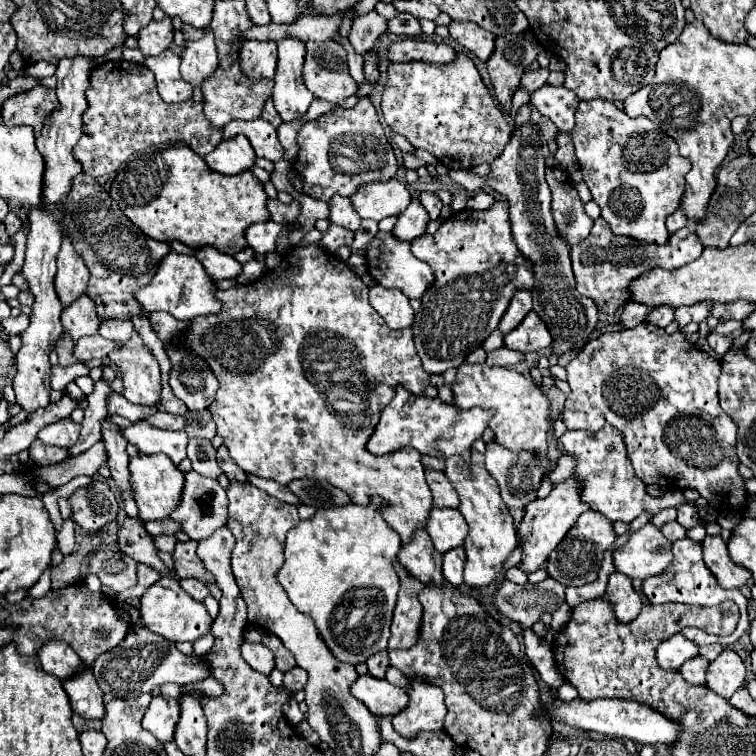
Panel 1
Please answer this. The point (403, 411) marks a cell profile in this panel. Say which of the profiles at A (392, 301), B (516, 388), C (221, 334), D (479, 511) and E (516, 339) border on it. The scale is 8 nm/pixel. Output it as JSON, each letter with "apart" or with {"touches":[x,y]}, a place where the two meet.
{"A":"apart","B":{"touches":[477,407]},"C":{"touches":[378,420]},"D":{"touches":[457,455]},"E":"apart"}

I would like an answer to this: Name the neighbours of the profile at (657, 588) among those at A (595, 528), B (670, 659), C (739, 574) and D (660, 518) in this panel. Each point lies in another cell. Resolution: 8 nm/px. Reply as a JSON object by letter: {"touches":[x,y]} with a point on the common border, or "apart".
{"A":"apart","B":{"touches":[689,640]},"C":{"touches":[711,572]},"D":"apart"}

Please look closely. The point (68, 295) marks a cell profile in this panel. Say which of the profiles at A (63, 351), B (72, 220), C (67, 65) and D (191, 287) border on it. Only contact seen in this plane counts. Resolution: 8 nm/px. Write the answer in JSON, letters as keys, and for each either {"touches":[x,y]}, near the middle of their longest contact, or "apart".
{"A":"apart","B":{"touches":[80,257]},"C":{"touches":[55,274]},"D":"apart"}

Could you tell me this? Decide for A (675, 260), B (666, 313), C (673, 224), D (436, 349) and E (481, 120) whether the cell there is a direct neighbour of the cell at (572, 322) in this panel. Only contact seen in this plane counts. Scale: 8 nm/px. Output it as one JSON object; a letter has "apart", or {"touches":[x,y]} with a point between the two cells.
{"A":{"touches":[575,282]},"B":"apart","C":"apart","D":{"touches":[517,247]},"E":{"touches":[504,146]}}

